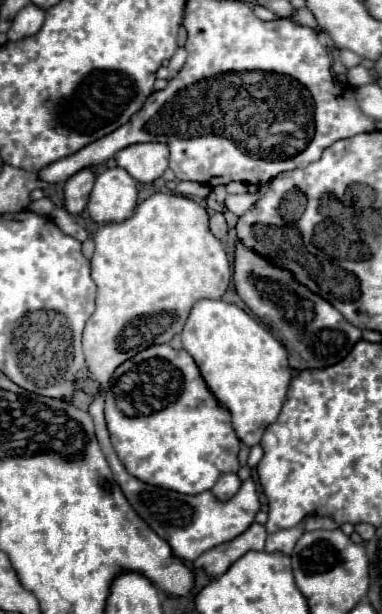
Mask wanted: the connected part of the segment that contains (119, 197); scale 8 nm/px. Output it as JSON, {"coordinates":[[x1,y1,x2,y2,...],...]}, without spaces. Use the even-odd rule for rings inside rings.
{"coordinates":[[114,167,96,177,86,211,96,223,124,221,134,213,136,199,136,181,124,169]]}

